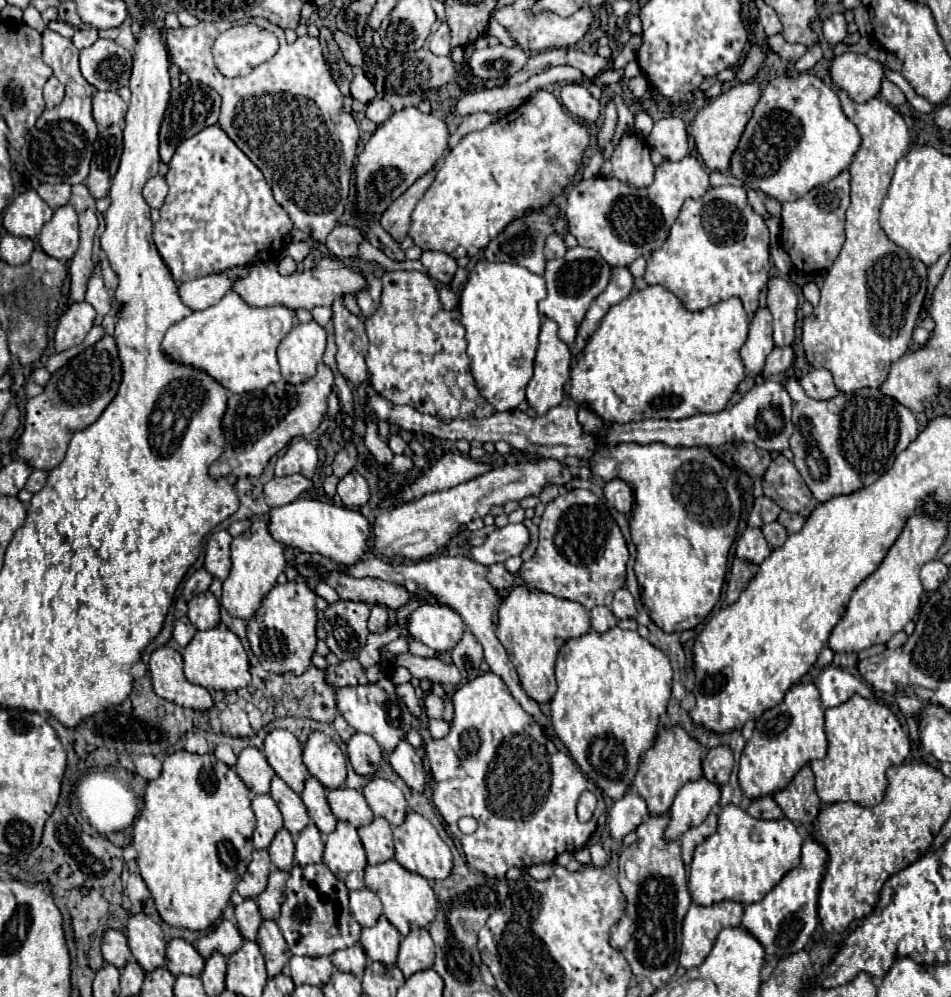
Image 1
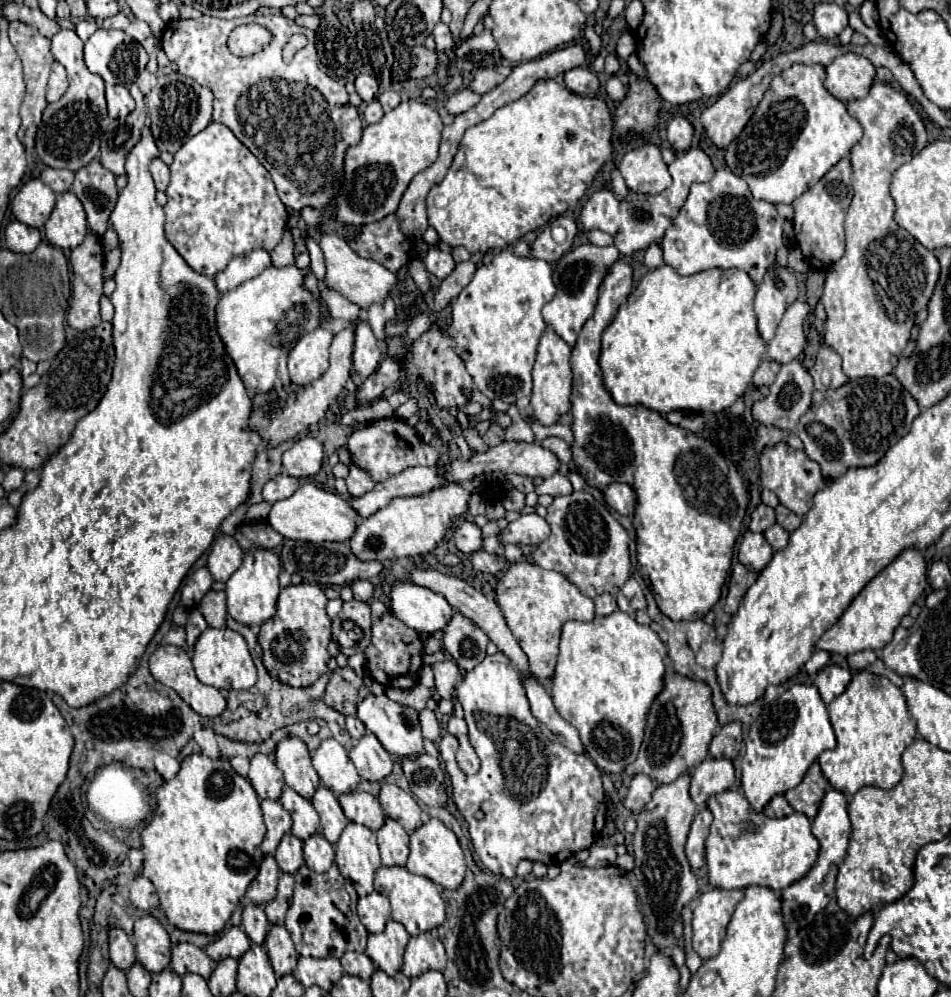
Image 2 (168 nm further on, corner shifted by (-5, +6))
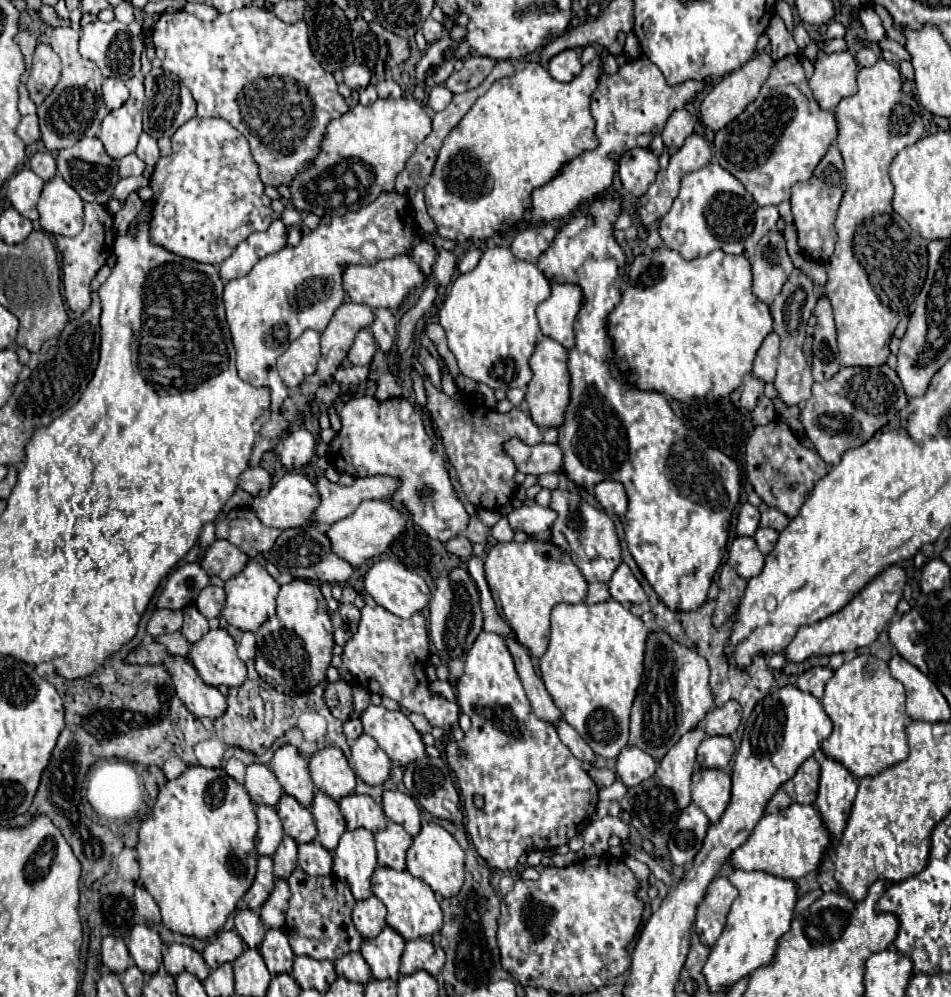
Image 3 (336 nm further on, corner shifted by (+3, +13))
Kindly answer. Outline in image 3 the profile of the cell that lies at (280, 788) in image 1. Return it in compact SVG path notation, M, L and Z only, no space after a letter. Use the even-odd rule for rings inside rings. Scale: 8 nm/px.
M282 794L276 810L280 812L280 820L284 824L284 832L292 836L298 844L310 842L316 836L316 824L306 806L302 806L294 796Z

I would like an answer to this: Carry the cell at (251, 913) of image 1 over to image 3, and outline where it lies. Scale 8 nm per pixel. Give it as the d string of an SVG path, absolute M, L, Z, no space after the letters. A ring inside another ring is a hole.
M242 908L236 914L236 932L242 936L242 940L250 946L250 948L258 948L260 940L264 938L266 926L260 920L258 912L252 912L250 908Z

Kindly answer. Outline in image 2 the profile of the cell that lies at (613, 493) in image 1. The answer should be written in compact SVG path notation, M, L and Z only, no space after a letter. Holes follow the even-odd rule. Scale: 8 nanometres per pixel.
M612 483L612 485L608 485L604 489L604 499L620 515L632 515L634 513L636 493L626 483Z

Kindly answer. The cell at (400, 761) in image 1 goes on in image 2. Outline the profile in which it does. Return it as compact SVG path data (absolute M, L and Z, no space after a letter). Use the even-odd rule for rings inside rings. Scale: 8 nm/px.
M422 753L418 759L402 759L402 769L408 779L410 791L428 807L446 807L446 775L440 761Z

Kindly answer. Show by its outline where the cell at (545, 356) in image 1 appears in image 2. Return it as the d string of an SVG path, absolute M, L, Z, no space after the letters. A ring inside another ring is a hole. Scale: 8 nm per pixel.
M546 329L546 333L540 339L538 357L536 357L536 363L534 363L534 369L532 369L534 389L532 389L532 401L530 401L534 417L542 425L558 423L562 415L570 413L570 389L572 389L570 351L572 349L552 329Z

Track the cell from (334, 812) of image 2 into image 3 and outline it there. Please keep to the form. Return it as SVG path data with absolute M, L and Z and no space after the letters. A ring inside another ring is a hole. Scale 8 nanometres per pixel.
M316 792L314 794L314 800L310 804L310 812L316 820L316 828L318 828L318 838L320 838L320 844L334 852L336 850L336 844L340 840L340 836L344 834L346 830L346 820L338 808L338 802L332 800L330 796L326 796L324 792Z

